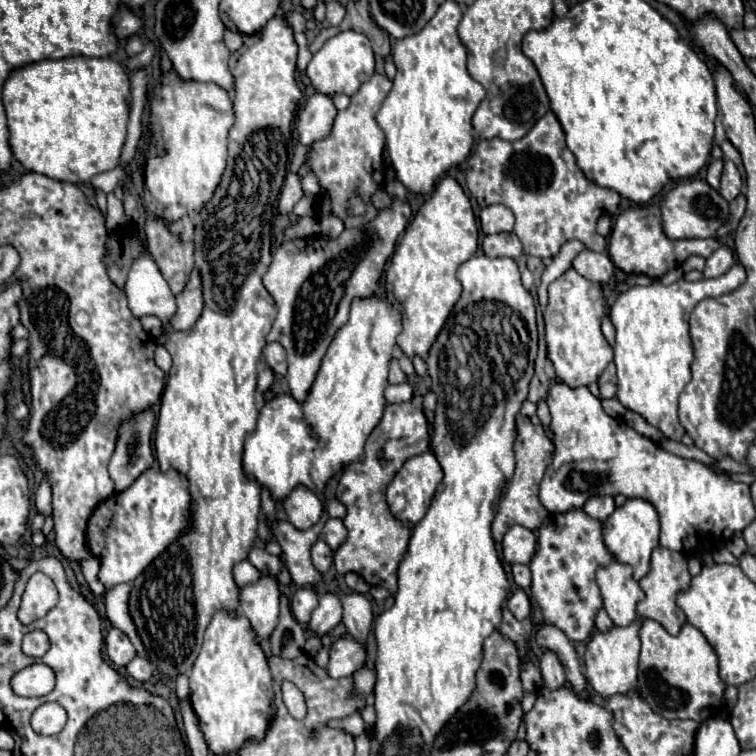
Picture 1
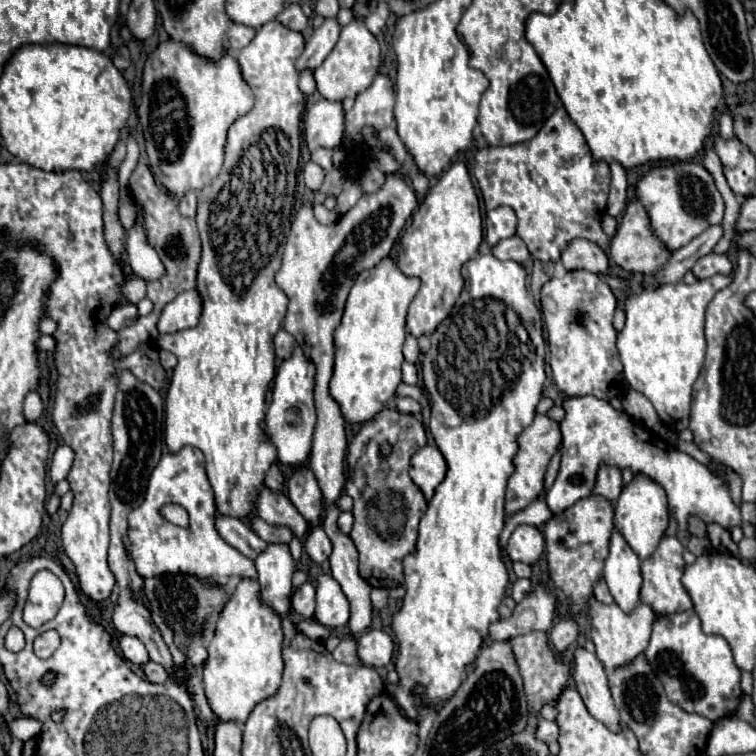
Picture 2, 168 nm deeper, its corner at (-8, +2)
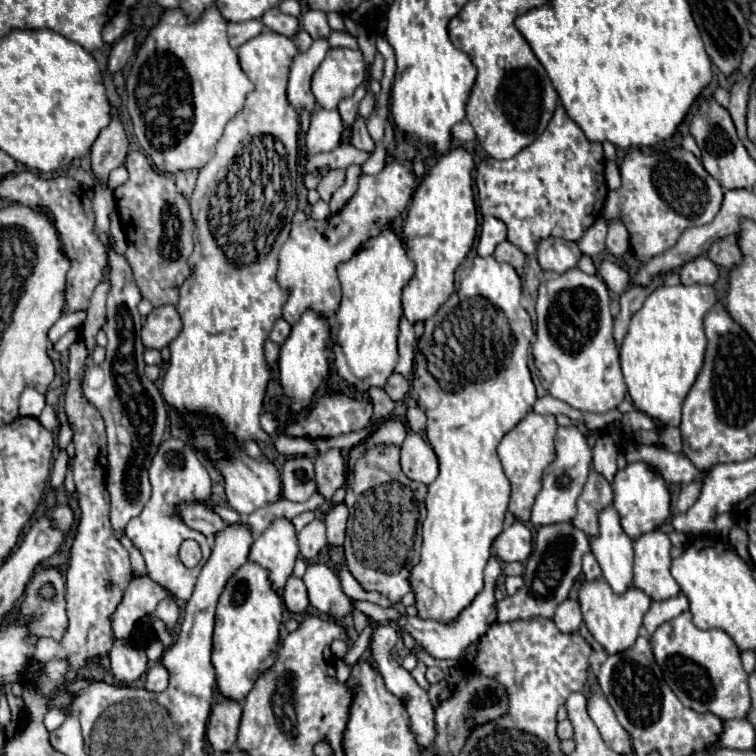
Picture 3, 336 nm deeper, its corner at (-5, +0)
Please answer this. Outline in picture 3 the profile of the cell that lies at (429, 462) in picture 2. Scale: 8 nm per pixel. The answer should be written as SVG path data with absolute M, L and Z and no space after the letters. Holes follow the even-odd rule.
M408 432L402 444L402 470L410 480L430 484L438 476L438 458L428 442L416 432Z

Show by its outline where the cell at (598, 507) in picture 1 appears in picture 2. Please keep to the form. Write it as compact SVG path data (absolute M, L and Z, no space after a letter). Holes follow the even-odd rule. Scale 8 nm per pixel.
M601 464L599 472L597 472L597 482L595 482L595 494L615 502L615 498L621 494L621 470L609 464Z

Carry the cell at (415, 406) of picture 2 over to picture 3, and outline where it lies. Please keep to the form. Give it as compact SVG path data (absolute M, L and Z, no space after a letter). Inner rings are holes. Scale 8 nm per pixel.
M410 406L406 410L406 420L408 420L408 424L410 424L410 428L414 432L418 432L418 430L422 430L426 426L426 414L418 406Z

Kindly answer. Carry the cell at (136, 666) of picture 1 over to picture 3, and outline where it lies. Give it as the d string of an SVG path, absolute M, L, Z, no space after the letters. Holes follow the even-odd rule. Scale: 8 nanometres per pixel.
M154 662L152 668L146 672L146 690L162 692L166 690L166 686L168 686L168 670L160 662Z

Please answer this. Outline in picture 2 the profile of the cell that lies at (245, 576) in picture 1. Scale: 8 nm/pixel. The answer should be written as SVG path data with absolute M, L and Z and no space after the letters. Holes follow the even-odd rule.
M185 446L179 452L165 452L155 466L147 498L143 506L135 508L129 514L129 534L131 534L131 552L135 568L143 578L159 574L189 574L201 582L213 578L223 582L227 578L257 578L253 560L243 558L239 550L227 546L219 534L215 534L215 496L205 472L205 458L197 448ZM175 502L183 506L189 514L189 528L179 528L165 518L161 518L159 508L163 504Z

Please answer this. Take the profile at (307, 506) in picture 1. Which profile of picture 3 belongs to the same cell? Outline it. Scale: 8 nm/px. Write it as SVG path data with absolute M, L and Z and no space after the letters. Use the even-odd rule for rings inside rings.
M290 458L282 466L282 496L290 502L306 502L316 492L312 458Z

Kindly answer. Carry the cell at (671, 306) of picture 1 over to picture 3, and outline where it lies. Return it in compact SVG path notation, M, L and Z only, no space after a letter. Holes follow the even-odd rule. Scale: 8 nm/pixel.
M692 284L692 286L660 286L656 288L644 302L644 306L632 316L628 334L620 346L620 364L624 382L628 386L628 394L638 410L646 412L650 418L660 422L662 426L680 426L680 412L682 402L692 388L704 360L706 350L706 336L704 336L704 314L716 302L714 286L710 284Z

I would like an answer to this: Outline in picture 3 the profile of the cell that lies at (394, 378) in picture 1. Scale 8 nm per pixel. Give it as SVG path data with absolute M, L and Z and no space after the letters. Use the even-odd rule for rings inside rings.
M394 372L390 378L388 378L388 384L384 386L384 390L388 392L388 396L392 398L392 400L402 400L404 396L406 396L406 392L410 390L410 382L408 382L408 378L406 376L400 376L398 372Z

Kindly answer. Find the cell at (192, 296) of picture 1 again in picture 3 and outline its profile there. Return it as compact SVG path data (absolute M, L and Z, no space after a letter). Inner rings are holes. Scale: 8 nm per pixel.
M166 304L160 308L154 308L148 318L146 324L142 328L142 342L146 348L164 348L168 346L182 328L182 320L180 314L176 312L176 306Z

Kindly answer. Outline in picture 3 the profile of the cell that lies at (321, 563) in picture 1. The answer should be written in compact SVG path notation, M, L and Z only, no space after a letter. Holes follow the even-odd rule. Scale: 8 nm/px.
M312 520L308 526L304 526L298 534L298 548L300 548L300 554L306 558L306 560L316 560L320 550L328 544L328 538L326 538L326 526L322 520Z

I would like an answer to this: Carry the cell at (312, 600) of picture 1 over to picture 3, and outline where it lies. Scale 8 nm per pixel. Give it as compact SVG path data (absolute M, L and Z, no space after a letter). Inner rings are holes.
M290 576L284 590L282 590L282 598L284 598L284 604L290 612L294 614L304 614L306 608L308 608L308 592L306 592L306 586L300 578L294 578Z

